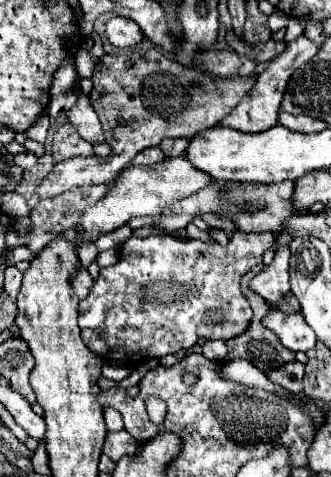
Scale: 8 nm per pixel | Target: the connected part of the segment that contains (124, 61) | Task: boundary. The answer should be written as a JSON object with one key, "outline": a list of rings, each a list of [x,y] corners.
{"outline":[[[123,49],[105,55],[95,65],[93,83],[91,103],[99,115],[105,143],[111,145],[111,155],[73,157],[57,163],[55,171],[37,187],[37,193],[43,199],[85,185],[113,183],[121,173],[121,167],[127,167],[139,151],[159,145],[165,137],[189,139],[203,129],[215,127],[253,87],[253,79],[221,79],[197,69],[181,67],[157,49]]]}

